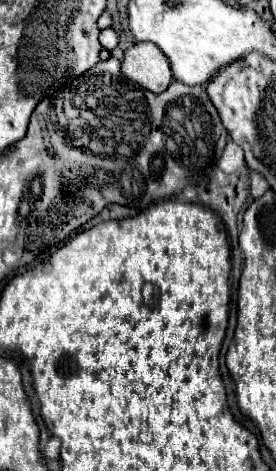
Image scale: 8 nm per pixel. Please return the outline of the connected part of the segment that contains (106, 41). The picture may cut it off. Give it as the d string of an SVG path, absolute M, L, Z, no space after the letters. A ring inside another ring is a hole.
M106 28L106 30L100 32L100 44L108 50L114 50L118 46L118 40L120 40L120 36L114 28Z

